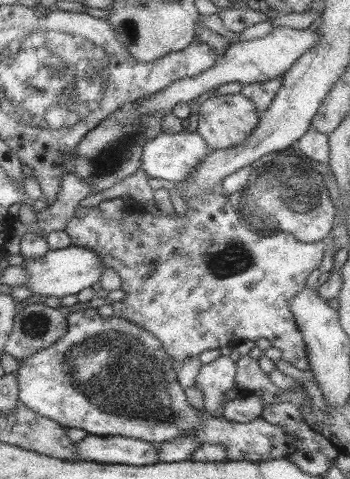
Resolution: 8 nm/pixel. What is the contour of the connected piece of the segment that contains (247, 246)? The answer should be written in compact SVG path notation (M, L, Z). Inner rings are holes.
M222 181L216 182L210 190L204 190L202 194L192 196L192 198L186 198L186 196L184 196L184 193L186 193L182 192L184 185L188 184L176 183L175 185L180 191L180 194L182 194L187 206L186 214L182 217L177 214L177 218L172 218L164 214L161 210L158 210L154 214L148 212L146 208L138 204L137 207L126 208L123 220L114 220L112 218L106 218L97 207L84 208L78 206L75 210L75 216L68 221L65 231L66 234L72 238L72 245L94 250L104 266L114 270L120 275L120 278L123 279L121 290L126 292L126 297L124 297L122 301L112 303L112 308L114 309L113 316L128 320L128 322L132 322L136 324L136 326L150 331L150 334L158 338L162 344L162 348L166 350L168 358L174 361L175 364L177 364L177 362L186 362L186 360L190 360L190 358L194 358L194 356L200 356L200 354L206 352L206 350L232 346L233 344L245 340L256 341L259 338L266 338L266 340L270 341L271 346L275 346L282 351L281 358L286 360L286 362L290 362L294 368L298 368L298 370L310 370L310 361L308 361L308 353L306 353L306 343L304 343L303 334L298 328L296 316L294 316L292 310L290 310L290 299L292 299L294 295L298 295L298 293L306 287L308 276L321 266L326 252L327 240L320 240L320 242L300 242L289 231L268 236L260 235L258 231L252 231L252 229L249 229L244 222L242 222L240 213L234 210L230 204L229 198L224 194Z

